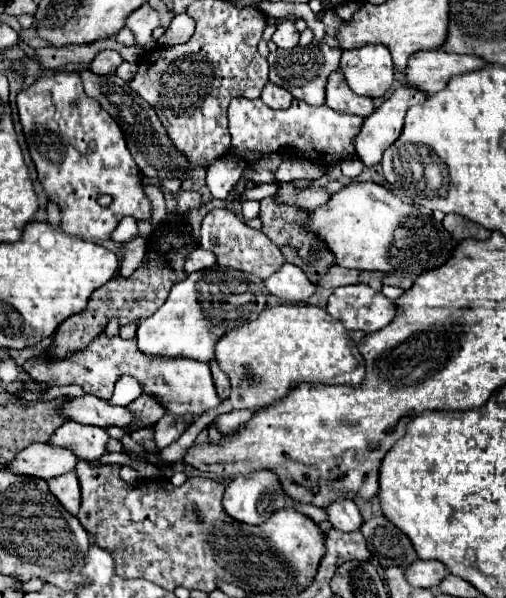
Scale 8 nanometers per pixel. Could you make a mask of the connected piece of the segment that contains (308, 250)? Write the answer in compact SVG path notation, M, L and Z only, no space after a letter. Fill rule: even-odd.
M276 196L264 198L260 202L260 206L262 206L260 208L262 232L280 248L286 262L300 266L304 270L304 274L308 276L308 280L312 284L318 284L320 278L324 278L324 274L336 264L336 260L334 260L334 254L324 244L324 240L306 228L310 212L304 208L298 208L298 206L284 206L284 204L276 202Z

